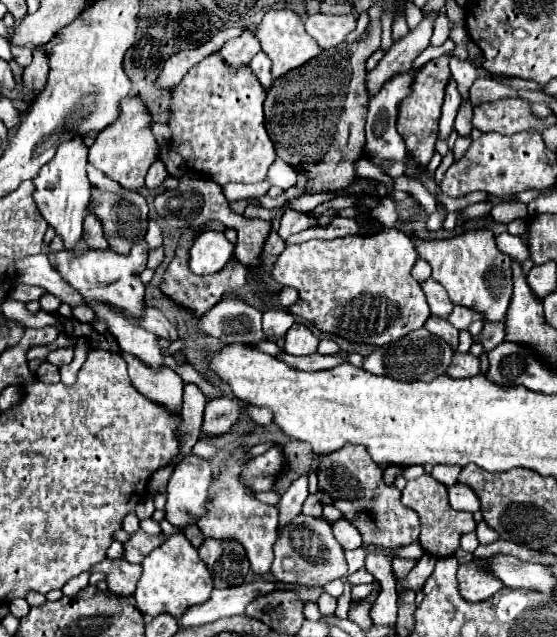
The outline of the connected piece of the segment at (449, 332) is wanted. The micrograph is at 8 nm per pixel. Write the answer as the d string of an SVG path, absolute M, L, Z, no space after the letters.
M430 316L430 320L424 324L424 328L430 330L432 334L440 336L442 340L450 342L452 350L456 352L456 348L458 348L458 330L456 330L454 326L450 326L450 322L440 320L440 318L436 318L436 316Z

